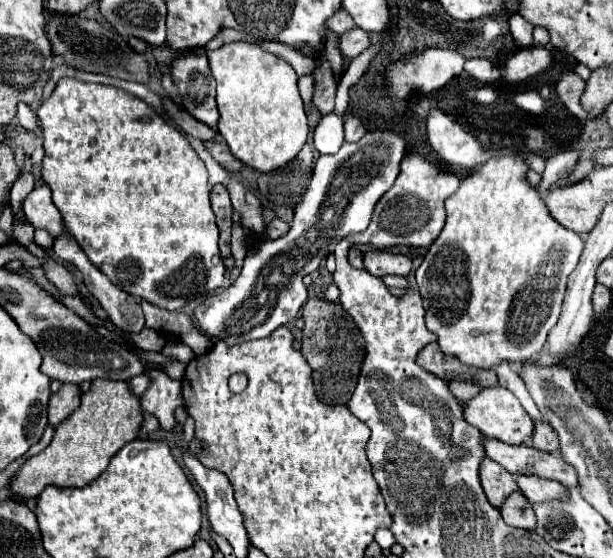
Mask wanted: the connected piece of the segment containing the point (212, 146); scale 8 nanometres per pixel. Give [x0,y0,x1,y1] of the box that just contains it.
[203,138,243,172]

